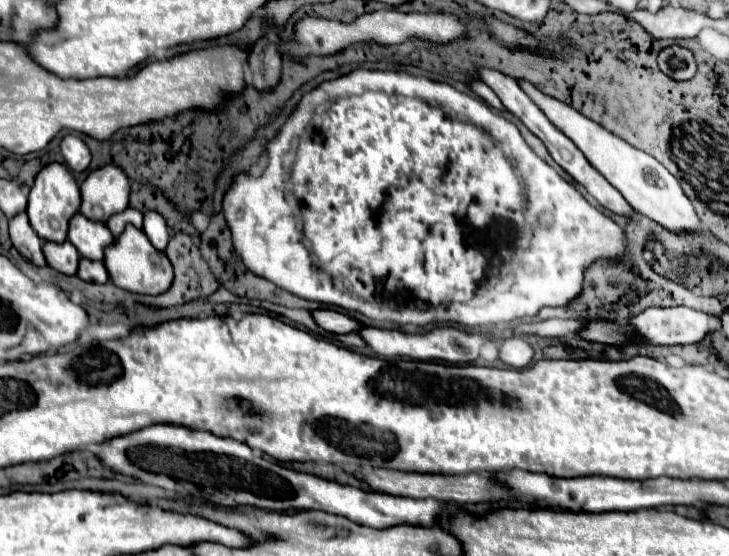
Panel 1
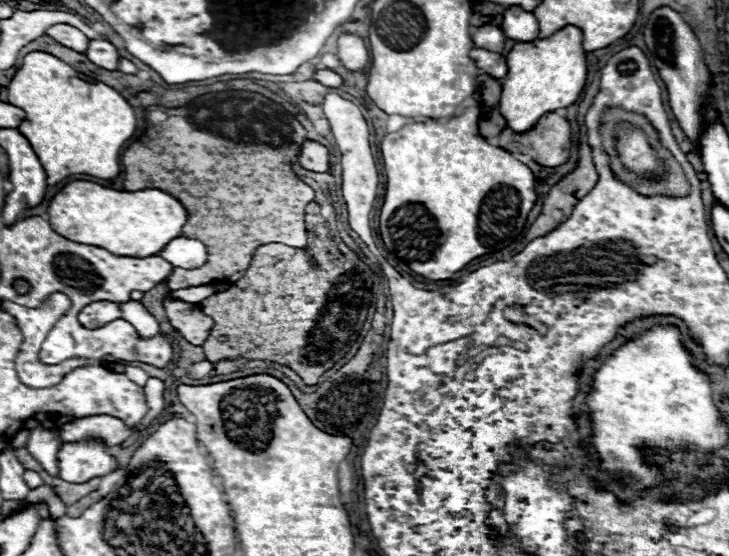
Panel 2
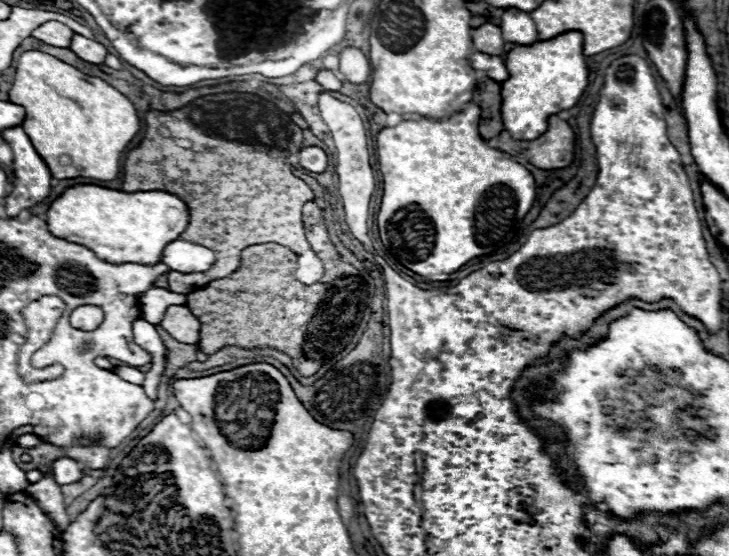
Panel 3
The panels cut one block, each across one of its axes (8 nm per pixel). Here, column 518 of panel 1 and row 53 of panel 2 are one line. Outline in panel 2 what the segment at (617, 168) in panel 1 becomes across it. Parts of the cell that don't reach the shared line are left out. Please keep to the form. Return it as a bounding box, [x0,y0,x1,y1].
[46,24,88,54]

